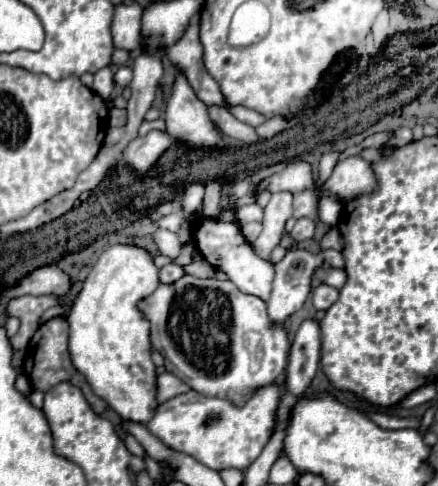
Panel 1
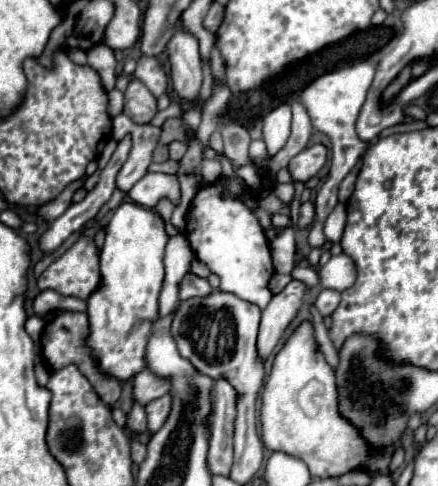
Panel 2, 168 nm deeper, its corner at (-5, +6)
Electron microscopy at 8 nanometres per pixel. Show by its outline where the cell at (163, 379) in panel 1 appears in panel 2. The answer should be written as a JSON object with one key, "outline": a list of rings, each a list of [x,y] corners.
{"outline":[[[143,370],[133,380],[133,400],[141,404],[149,404],[155,398],[161,398],[171,390],[169,378],[159,378],[151,370]]]}

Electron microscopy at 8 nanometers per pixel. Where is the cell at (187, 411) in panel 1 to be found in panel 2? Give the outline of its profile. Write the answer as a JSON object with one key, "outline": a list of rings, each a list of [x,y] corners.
{"outline":[[[165,394],[149,404],[145,404],[145,410],[147,410],[147,420],[149,420],[149,432],[157,432],[165,420],[169,418],[169,412],[171,412],[171,394]]]}

